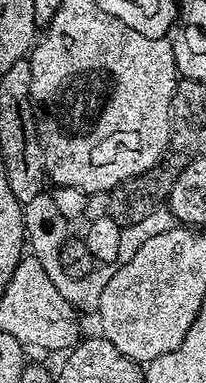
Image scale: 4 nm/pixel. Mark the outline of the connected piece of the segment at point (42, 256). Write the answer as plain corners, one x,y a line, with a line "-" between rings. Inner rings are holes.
44,191
36,196
34,200
22,206
24,217
24,229
26,244
30,254
39,261
47,277
51,279
55,289
58,291
61,300
70,305
74,310
96,312
99,305
99,298
103,295
103,289
107,287
110,279
134,257
135,253
143,247
152,237
159,237
159,233
169,232
177,225
176,219
167,205
162,205
155,209
148,217
143,217
143,221
137,221
131,226
122,228
119,239
118,256
109,264
102,264
94,267
91,273
85,277
71,278
63,273
63,267
59,263
59,250
62,249
69,238
71,227
69,220
63,217
63,213
56,208
55,199
50,192

